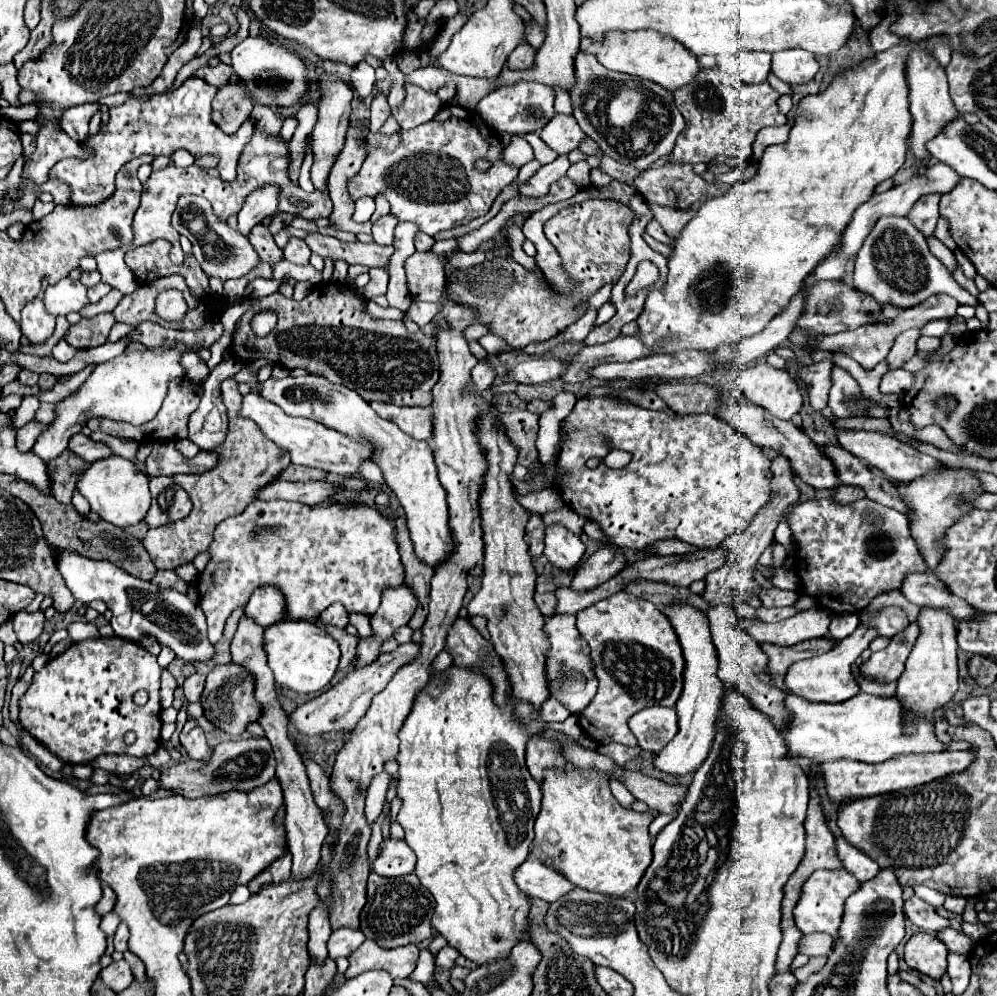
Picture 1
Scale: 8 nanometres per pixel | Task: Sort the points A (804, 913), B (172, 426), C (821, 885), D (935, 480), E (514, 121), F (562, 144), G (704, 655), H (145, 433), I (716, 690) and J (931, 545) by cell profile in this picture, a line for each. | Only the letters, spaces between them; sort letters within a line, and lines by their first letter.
A C
B H
D J
E
F
G I

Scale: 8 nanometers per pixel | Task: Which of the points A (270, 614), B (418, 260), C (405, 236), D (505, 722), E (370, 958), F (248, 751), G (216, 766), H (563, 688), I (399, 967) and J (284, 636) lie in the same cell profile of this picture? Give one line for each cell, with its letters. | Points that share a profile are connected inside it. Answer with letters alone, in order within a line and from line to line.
A
B
C
D
E I
F G
H
J

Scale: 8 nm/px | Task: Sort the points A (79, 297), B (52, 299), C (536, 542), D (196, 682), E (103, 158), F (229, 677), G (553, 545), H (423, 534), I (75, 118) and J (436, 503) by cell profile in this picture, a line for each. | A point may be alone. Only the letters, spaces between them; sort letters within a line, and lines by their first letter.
A B
C
D
E
F
G
H J
I

